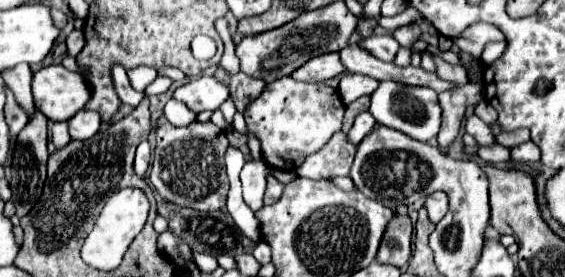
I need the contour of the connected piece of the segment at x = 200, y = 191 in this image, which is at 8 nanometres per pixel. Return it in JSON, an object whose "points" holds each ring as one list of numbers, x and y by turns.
{"points":[[160,117,156,129,156,149,154,161,150,167,150,183,162,195,162,199,176,203,180,207,196,209,196,211,218,211,226,207,228,193,228,175,224,153,228,149,226,133,216,127,212,121,208,123,190,123,186,127,174,127]]}

